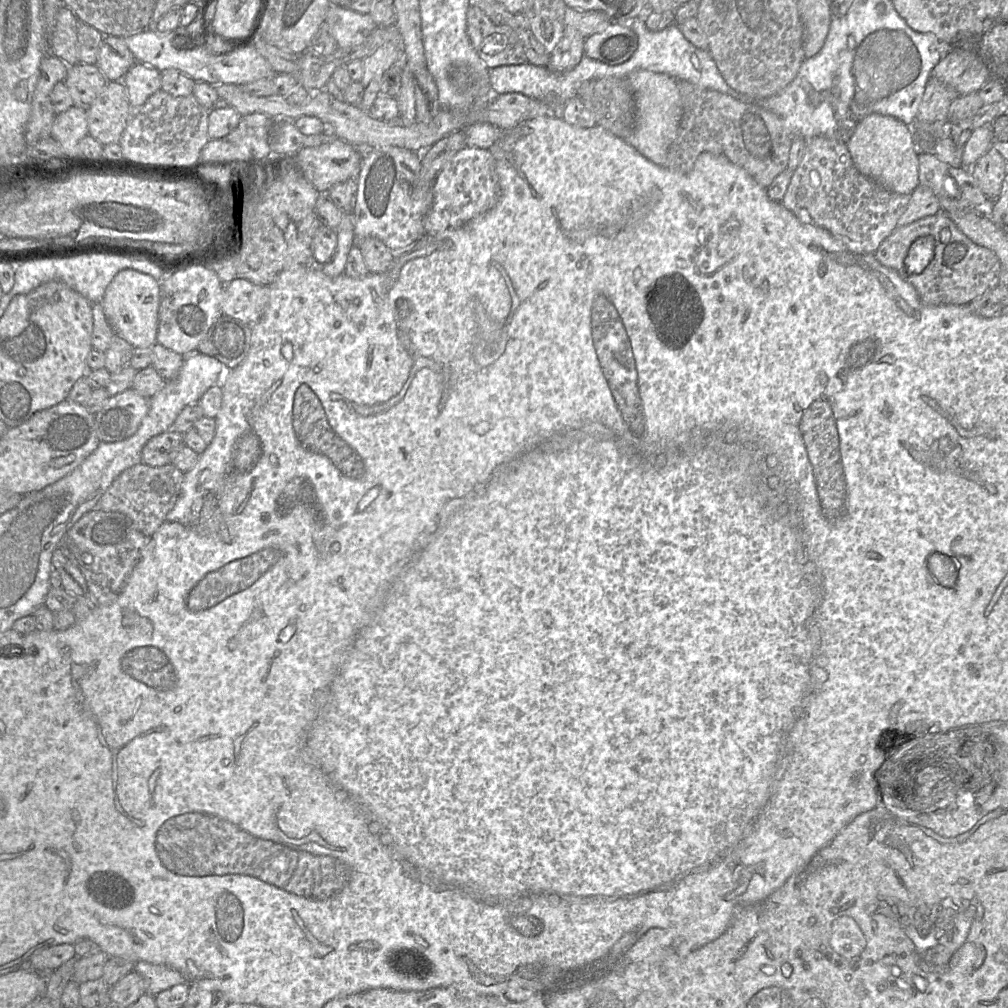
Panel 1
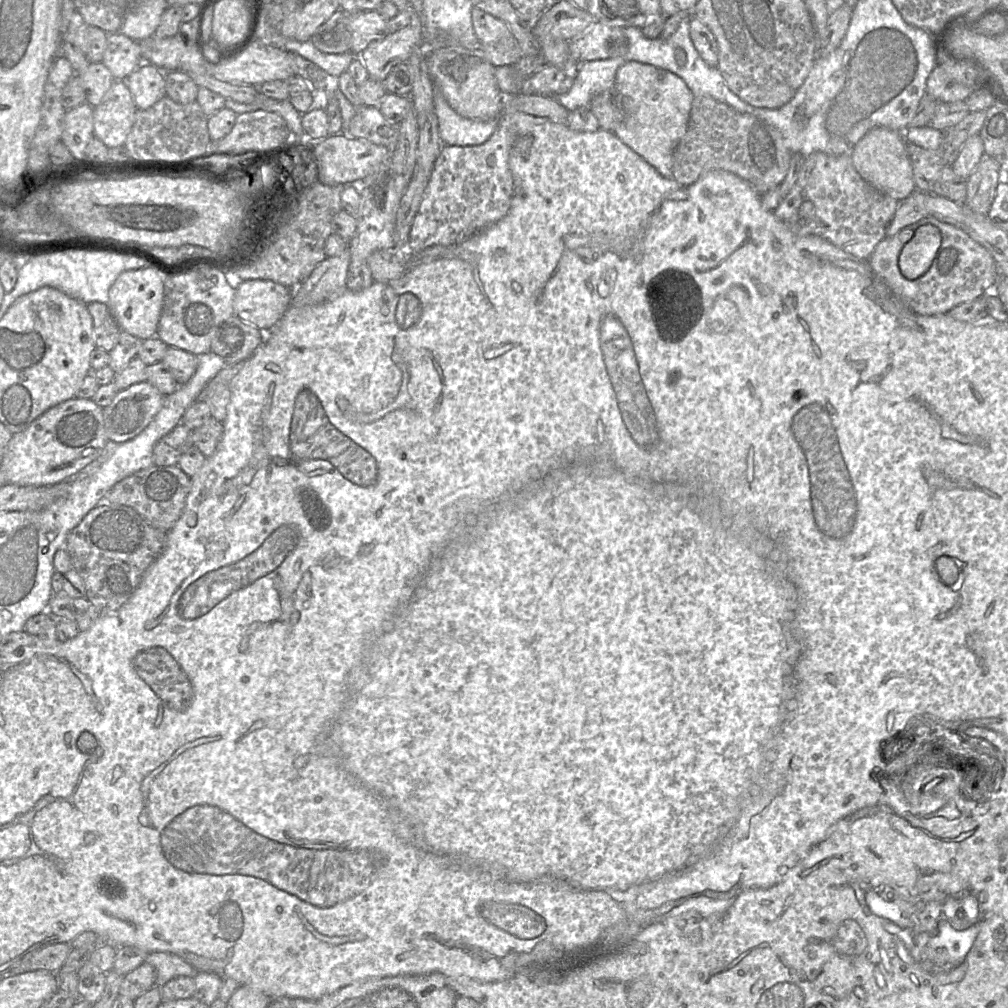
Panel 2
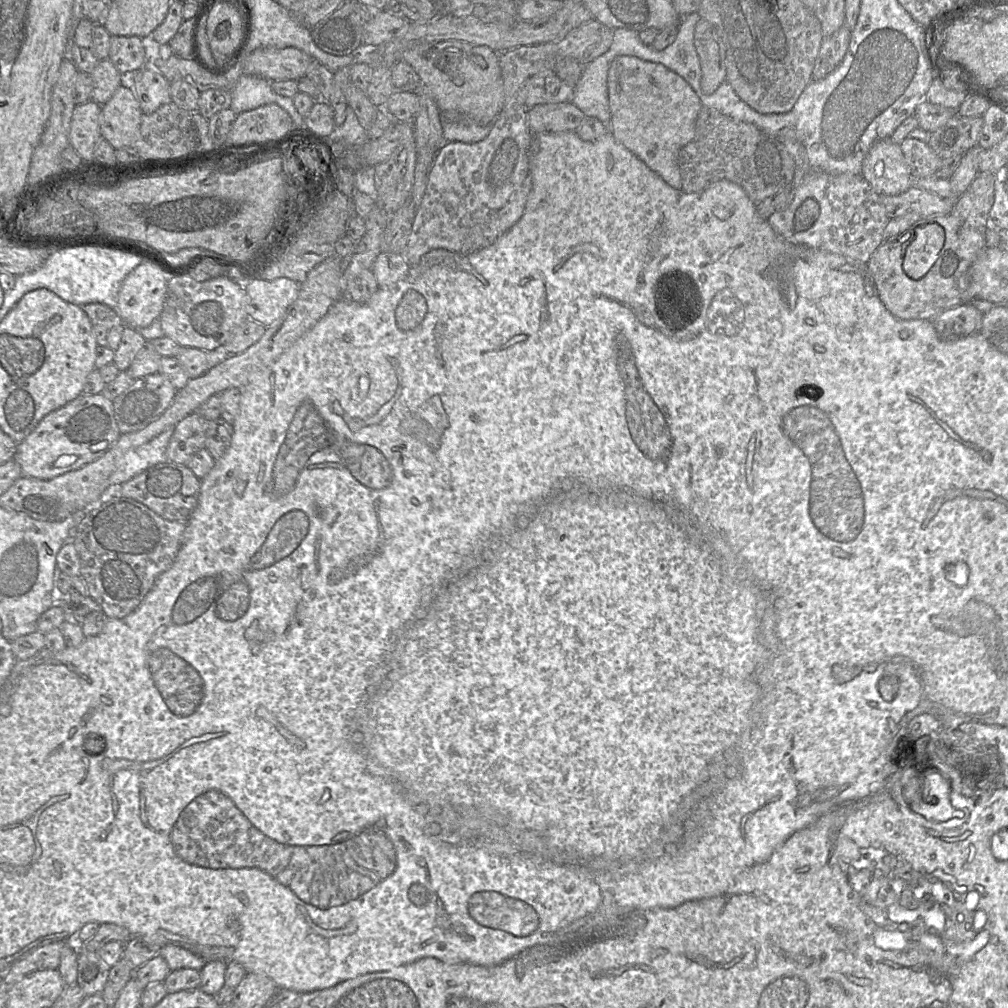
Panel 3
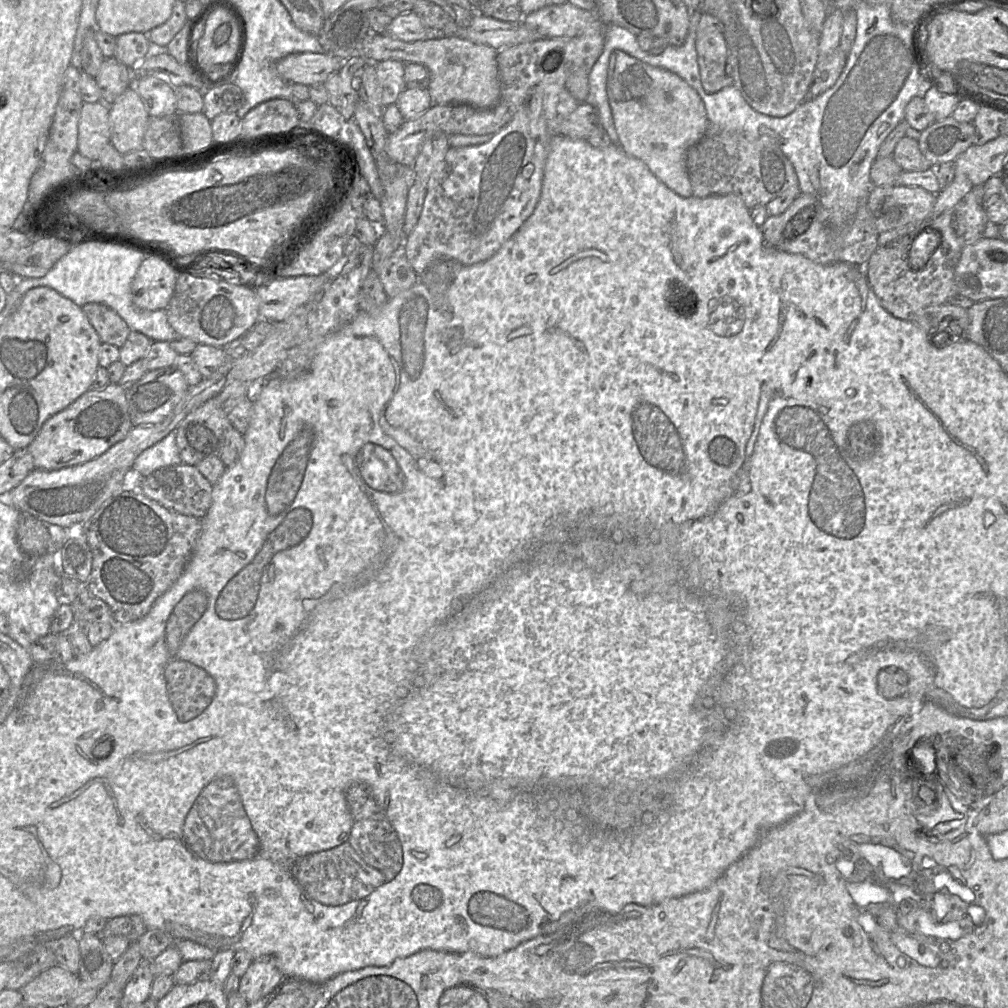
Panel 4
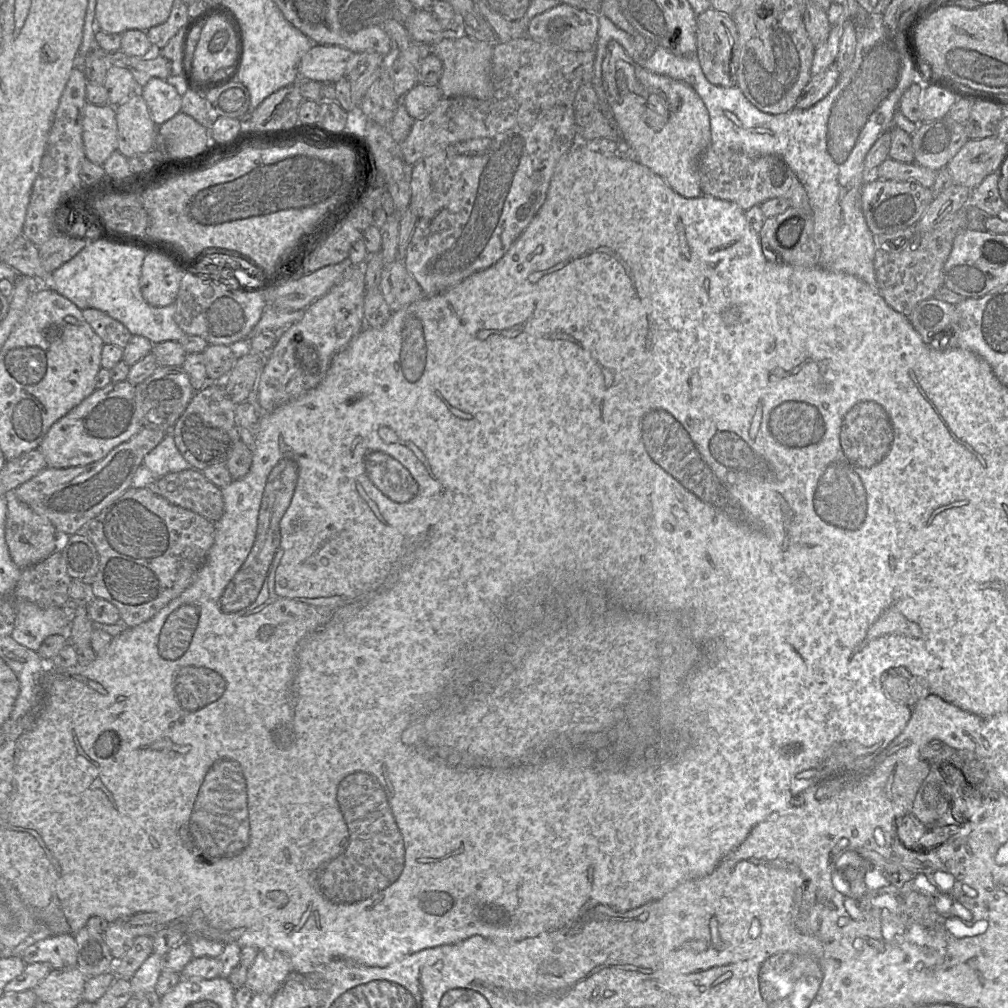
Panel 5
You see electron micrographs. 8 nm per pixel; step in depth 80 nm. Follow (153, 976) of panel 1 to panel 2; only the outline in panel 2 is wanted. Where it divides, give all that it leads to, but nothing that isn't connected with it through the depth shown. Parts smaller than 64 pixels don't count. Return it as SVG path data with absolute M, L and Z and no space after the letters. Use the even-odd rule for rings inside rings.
M170 952L149 953L146 963L151 964L156 971L157 987L162 987L165 983L178 976L188 976L194 978L199 971L182 957Z

